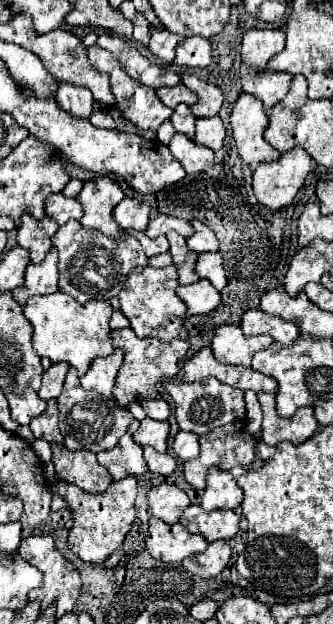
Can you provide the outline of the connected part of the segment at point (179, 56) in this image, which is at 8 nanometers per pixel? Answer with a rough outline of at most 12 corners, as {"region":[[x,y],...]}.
{"region":[[192,36],[178,44],[174,64],[206,68],[210,42]]}

